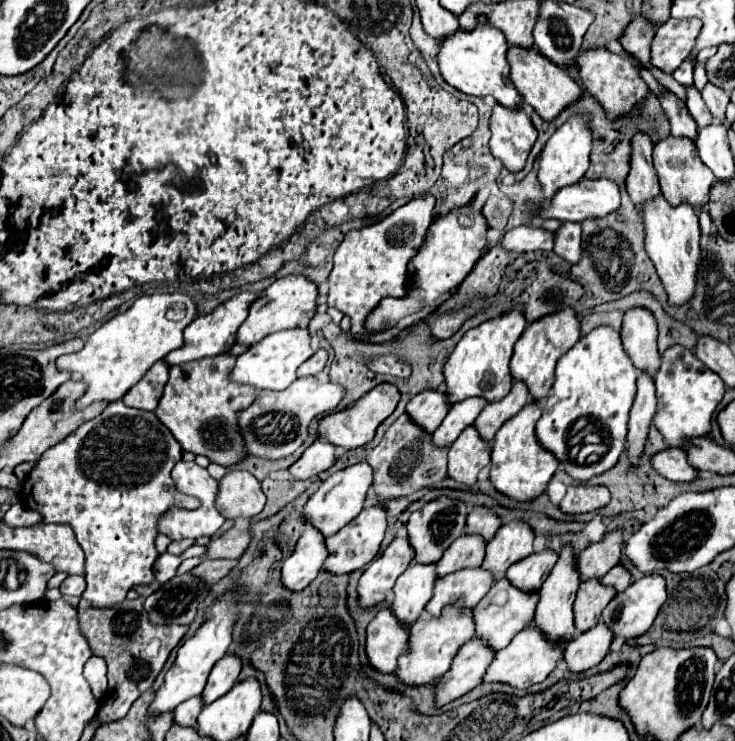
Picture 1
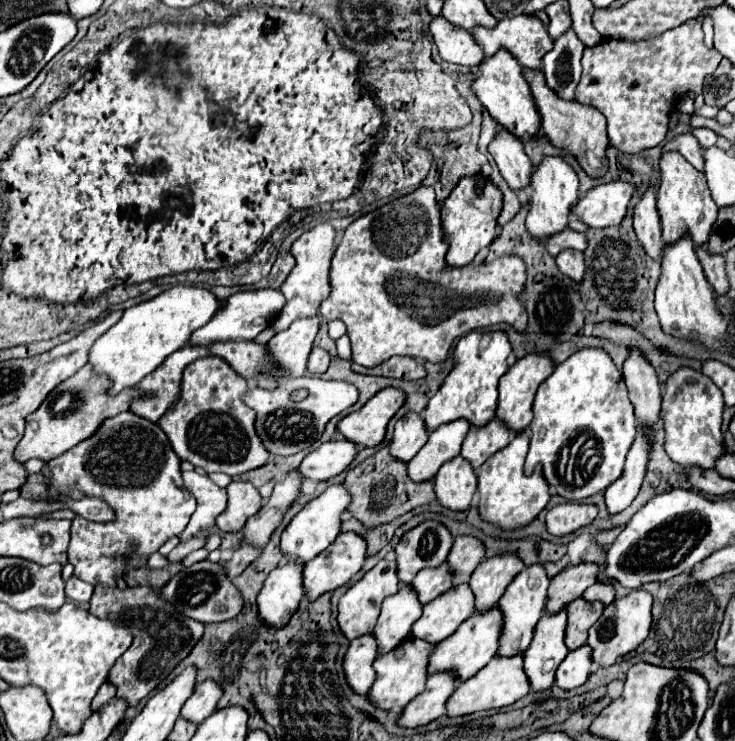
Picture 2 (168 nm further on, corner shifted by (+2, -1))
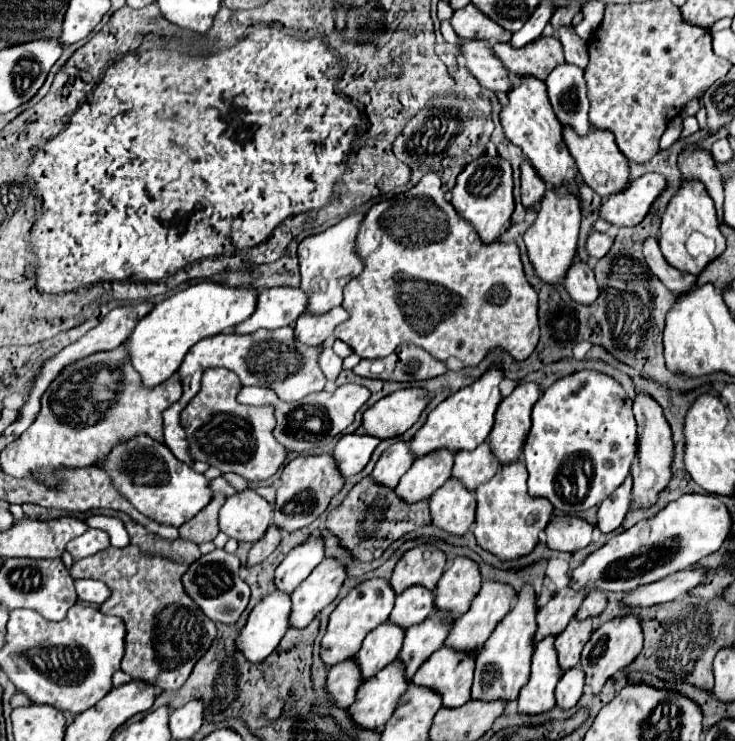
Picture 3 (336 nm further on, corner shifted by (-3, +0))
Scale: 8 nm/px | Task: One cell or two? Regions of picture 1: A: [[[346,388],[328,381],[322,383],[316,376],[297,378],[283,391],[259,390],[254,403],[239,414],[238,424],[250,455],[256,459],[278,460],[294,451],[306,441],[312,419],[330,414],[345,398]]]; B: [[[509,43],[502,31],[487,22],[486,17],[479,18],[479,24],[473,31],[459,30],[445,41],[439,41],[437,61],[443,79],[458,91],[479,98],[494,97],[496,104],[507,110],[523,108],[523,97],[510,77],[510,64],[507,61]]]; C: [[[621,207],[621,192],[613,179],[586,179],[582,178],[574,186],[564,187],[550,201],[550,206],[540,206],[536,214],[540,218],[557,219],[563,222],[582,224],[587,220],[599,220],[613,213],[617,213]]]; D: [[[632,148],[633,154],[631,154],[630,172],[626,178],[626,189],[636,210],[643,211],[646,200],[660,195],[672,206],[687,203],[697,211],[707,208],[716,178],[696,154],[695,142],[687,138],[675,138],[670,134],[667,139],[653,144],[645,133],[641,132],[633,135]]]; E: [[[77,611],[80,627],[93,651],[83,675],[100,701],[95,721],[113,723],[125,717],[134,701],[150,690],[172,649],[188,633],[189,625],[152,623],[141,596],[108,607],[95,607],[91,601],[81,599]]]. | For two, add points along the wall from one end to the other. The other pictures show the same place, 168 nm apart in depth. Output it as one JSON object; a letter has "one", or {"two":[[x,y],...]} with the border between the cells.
{"A":"one","B":"one","C":"one","D":{"two":[[653,144],[652,163],[661,194]]},"E":{"two":[[93,655],[99,656],[106,666],[107,686],[101,701]]}}

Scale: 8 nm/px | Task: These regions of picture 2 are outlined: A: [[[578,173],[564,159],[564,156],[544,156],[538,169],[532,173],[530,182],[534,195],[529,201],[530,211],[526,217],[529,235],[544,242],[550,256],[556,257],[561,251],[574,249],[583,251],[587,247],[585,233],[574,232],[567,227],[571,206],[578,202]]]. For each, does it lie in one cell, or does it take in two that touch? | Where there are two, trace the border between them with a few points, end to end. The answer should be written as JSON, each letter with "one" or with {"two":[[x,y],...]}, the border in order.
{"A":{"two":[[567,227],[555,234],[550,234],[542,240]]}}

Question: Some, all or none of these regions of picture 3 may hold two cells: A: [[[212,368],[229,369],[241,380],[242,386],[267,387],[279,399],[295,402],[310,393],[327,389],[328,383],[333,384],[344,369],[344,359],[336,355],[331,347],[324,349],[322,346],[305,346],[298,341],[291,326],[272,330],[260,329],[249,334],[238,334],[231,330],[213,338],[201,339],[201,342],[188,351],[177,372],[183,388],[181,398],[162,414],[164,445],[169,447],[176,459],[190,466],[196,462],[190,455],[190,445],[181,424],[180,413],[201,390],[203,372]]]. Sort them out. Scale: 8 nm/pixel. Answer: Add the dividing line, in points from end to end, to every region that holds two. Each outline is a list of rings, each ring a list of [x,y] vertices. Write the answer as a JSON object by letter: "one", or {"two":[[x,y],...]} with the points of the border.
{"A":{"two":[[322,348],[317,355],[317,362],[328,382]]}}

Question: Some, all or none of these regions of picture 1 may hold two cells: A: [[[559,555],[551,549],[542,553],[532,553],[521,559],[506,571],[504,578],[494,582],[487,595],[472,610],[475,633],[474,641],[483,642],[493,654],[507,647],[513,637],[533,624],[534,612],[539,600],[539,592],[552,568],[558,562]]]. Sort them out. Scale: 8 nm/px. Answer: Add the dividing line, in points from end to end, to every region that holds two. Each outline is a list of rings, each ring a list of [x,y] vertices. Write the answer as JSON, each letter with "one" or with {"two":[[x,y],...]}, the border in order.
{"A":{"two":[[505,575],[505,578],[512,585],[524,593],[537,593]]}}

